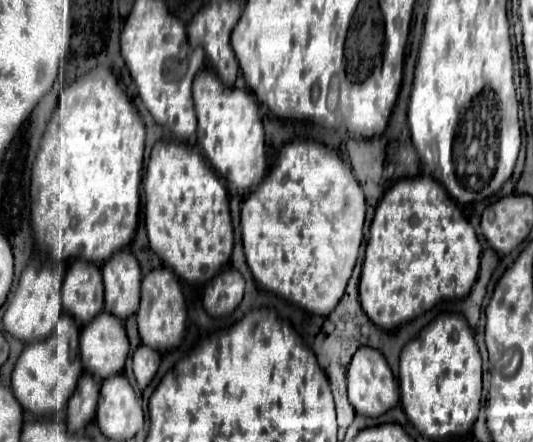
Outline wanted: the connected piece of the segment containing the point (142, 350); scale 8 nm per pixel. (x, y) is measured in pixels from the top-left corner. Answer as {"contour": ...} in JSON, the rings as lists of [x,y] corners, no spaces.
{"contour":[[[139,344],[139,348],[133,354],[133,372],[139,388],[145,388],[153,380],[159,368],[159,362],[161,362],[159,352],[155,352],[153,348],[147,348],[145,344]]]}

